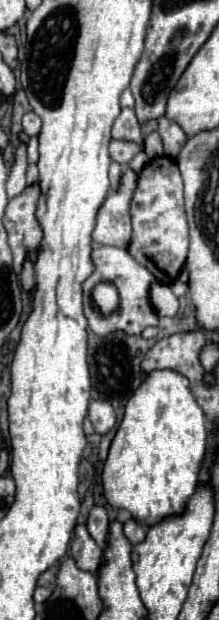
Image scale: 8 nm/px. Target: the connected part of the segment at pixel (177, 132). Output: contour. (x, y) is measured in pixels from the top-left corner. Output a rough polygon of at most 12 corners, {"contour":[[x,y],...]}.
{"contour":[[166,116],[158,118],[164,154],[176,158],[188,140],[184,130]]}

